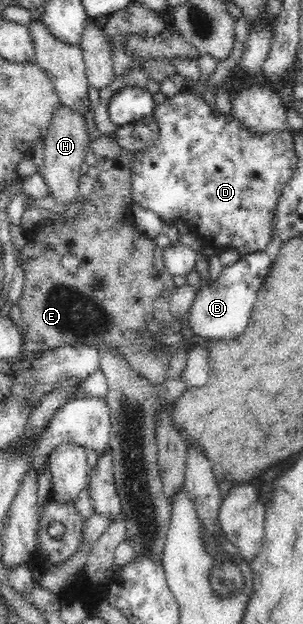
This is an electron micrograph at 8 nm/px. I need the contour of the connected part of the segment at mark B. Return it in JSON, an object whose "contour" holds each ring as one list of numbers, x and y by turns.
{"contour":[[265,251,242,255,234,264,222,267,219,278,214,283,202,283,184,319,185,330,190,336,219,341,231,340,243,334,249,324,258,290,266,279,272,262]]}

